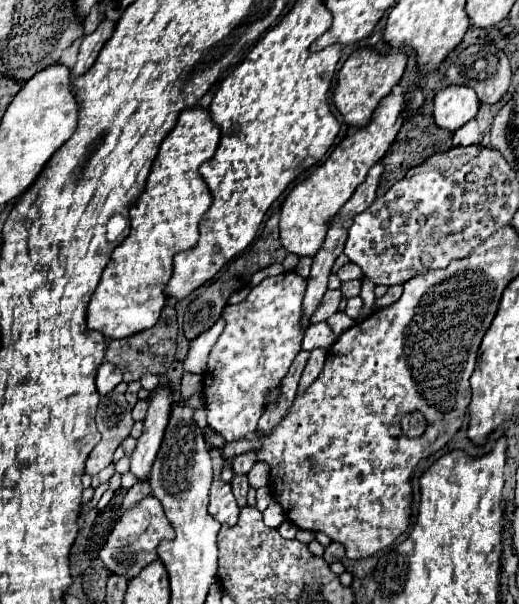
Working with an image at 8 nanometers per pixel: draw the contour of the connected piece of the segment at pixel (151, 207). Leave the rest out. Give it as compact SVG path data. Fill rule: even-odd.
M201 107L181 111L177 125L163 139L151 165L145 191L131 207L131 229L127 239L115 247L101 283L91 297L87 327L101 331L109 339L123 339L145 331L159 321L167 301L165 285L173 271L173 255L191 249L199 239L199 221L211 207L211 191L199 177L199 165L215 155L219 145L219 125Z

